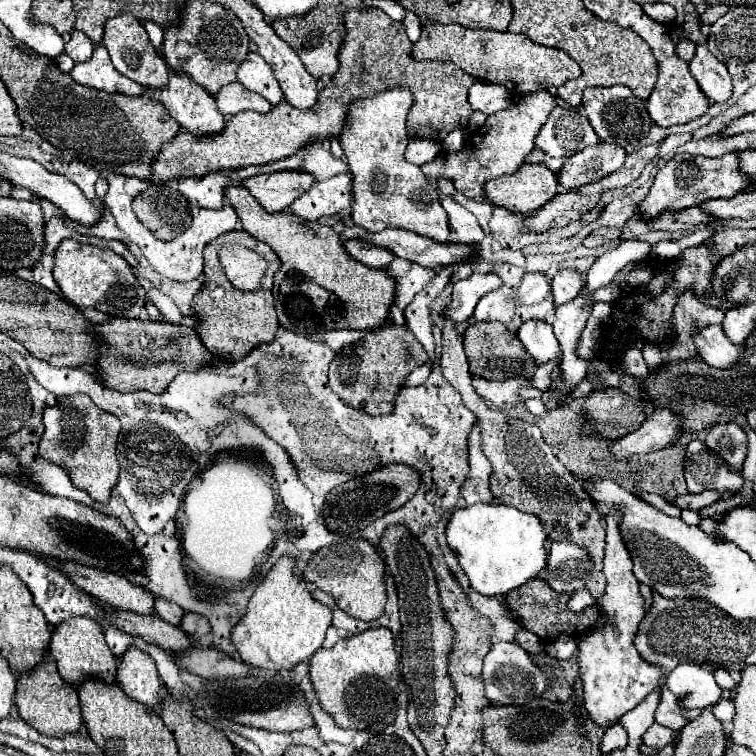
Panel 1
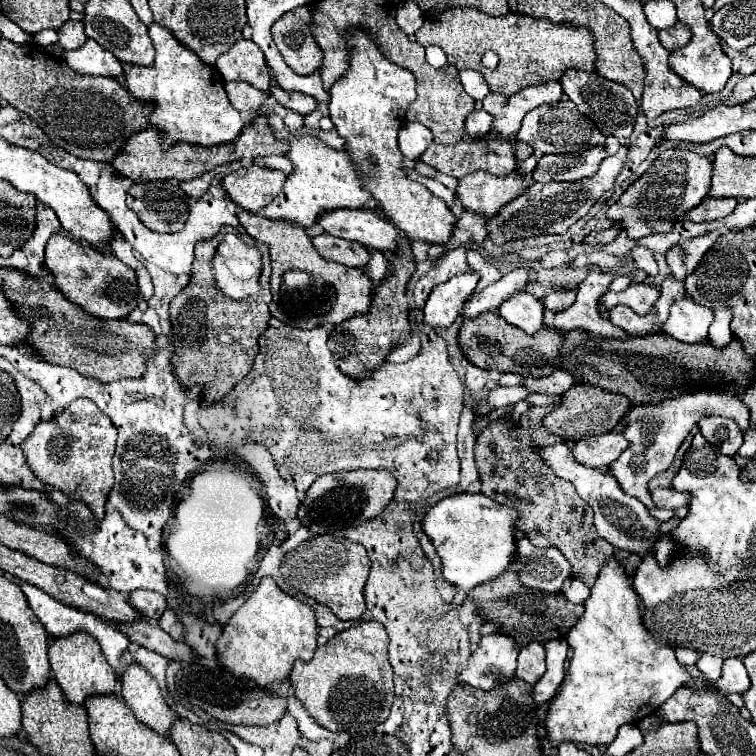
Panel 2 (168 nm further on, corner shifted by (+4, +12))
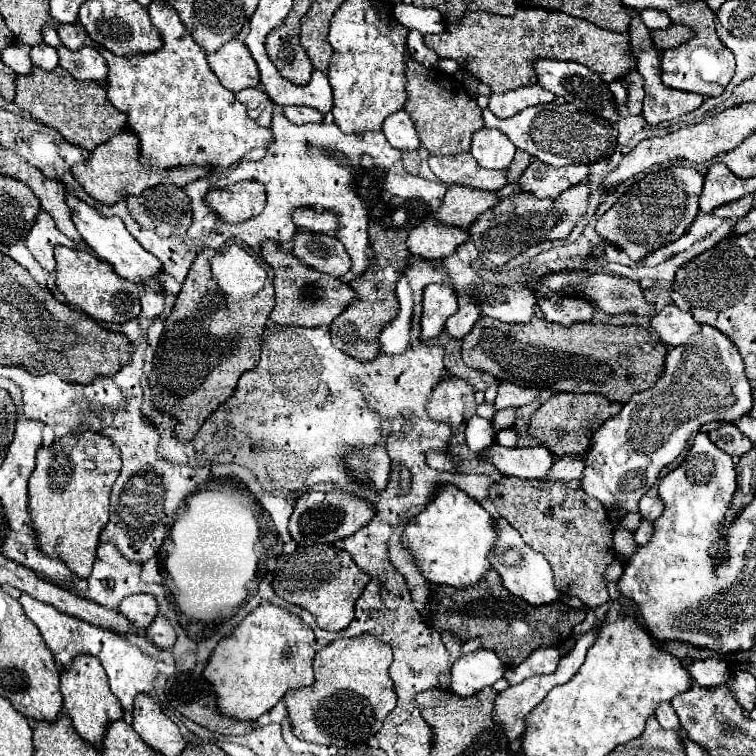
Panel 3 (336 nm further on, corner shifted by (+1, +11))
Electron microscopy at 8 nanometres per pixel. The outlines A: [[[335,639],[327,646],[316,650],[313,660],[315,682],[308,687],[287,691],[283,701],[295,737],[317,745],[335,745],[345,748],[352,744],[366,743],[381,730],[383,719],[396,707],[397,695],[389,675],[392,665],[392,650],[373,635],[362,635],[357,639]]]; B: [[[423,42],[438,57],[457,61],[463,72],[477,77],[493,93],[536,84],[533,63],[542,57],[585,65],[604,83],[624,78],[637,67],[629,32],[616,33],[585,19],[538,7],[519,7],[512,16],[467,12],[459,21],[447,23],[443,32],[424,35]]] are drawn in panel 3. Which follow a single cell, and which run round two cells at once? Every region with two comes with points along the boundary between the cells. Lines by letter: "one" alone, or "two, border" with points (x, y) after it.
A: one
B: one

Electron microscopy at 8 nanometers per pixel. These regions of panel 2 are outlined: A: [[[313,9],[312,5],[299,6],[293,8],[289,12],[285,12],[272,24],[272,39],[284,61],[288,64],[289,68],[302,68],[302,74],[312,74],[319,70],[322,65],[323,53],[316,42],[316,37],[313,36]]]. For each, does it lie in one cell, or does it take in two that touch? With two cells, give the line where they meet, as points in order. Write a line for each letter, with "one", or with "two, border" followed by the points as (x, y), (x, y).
A: one

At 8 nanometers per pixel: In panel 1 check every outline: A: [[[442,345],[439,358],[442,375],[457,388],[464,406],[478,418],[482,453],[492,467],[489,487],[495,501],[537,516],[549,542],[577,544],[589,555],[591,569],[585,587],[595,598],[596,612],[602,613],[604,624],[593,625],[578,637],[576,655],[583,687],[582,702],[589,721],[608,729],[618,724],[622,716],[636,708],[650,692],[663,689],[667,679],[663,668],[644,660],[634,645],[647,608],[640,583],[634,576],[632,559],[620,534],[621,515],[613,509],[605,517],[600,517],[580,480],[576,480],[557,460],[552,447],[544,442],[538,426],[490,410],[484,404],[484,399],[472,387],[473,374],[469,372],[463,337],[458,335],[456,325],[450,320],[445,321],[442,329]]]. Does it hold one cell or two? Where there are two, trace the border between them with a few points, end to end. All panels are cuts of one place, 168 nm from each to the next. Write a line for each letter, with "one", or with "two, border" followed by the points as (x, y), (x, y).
A: two, border (603, 517), (605, 546), (601, 571), (605, 580), (605, 588), (596, 601)

